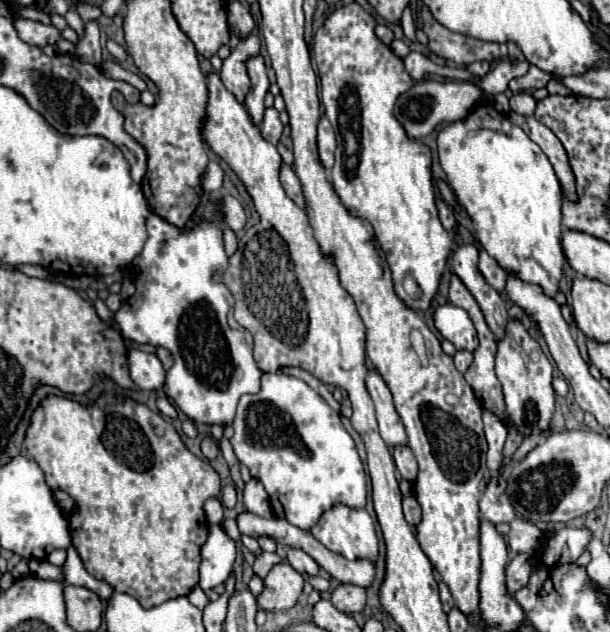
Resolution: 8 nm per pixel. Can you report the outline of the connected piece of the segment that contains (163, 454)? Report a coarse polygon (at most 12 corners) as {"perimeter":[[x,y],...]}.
{"perimeter":[[48,395],[24,447],[90,575],[188,595],[220,477],[124,395]]}

